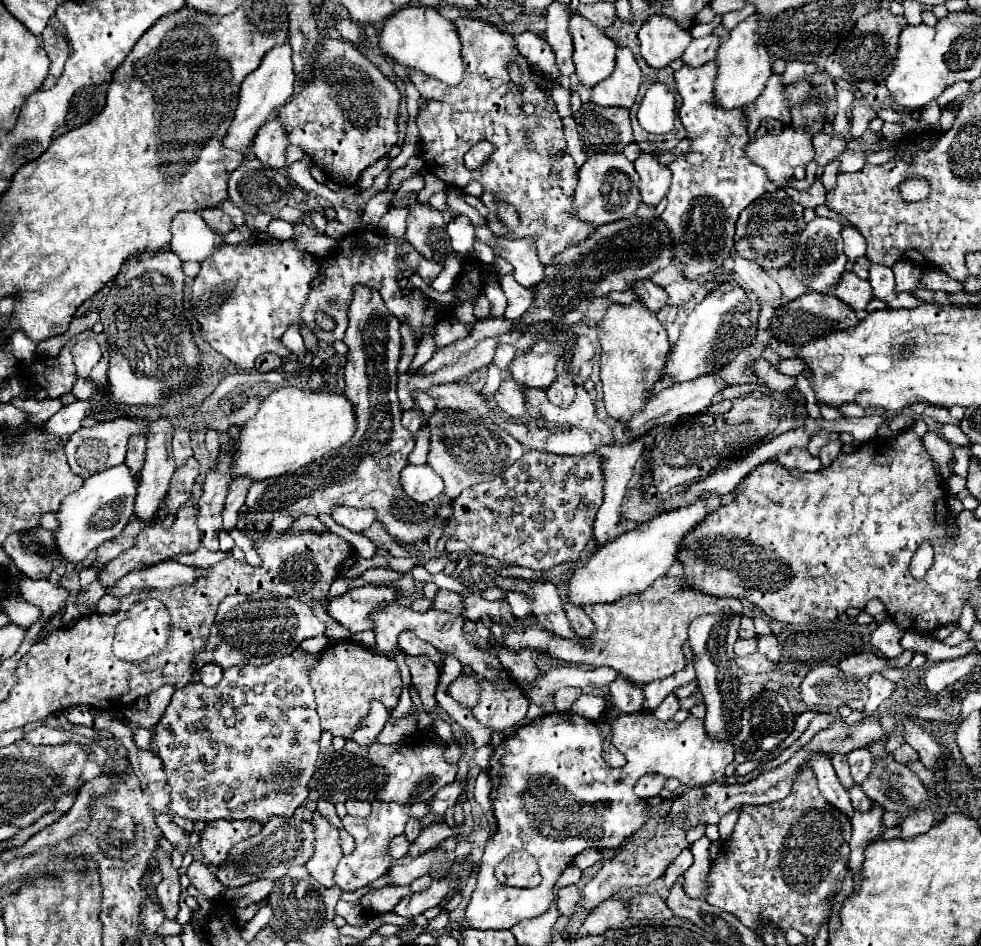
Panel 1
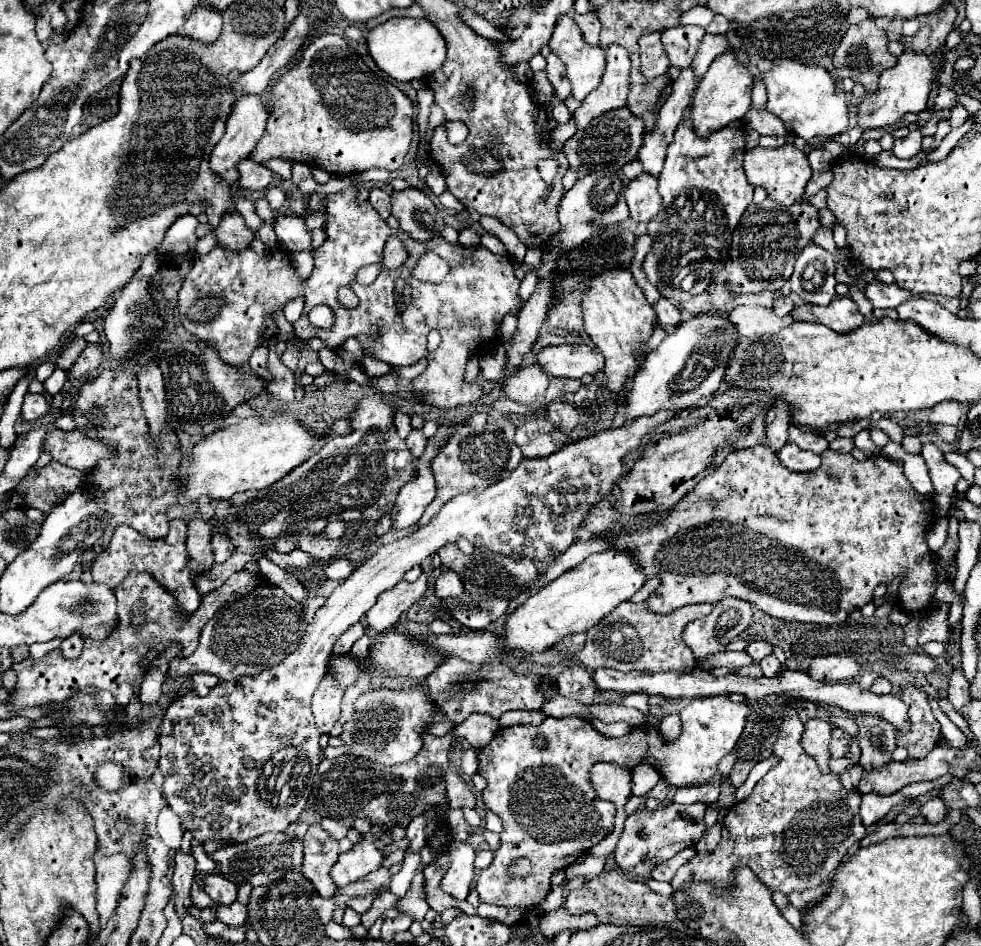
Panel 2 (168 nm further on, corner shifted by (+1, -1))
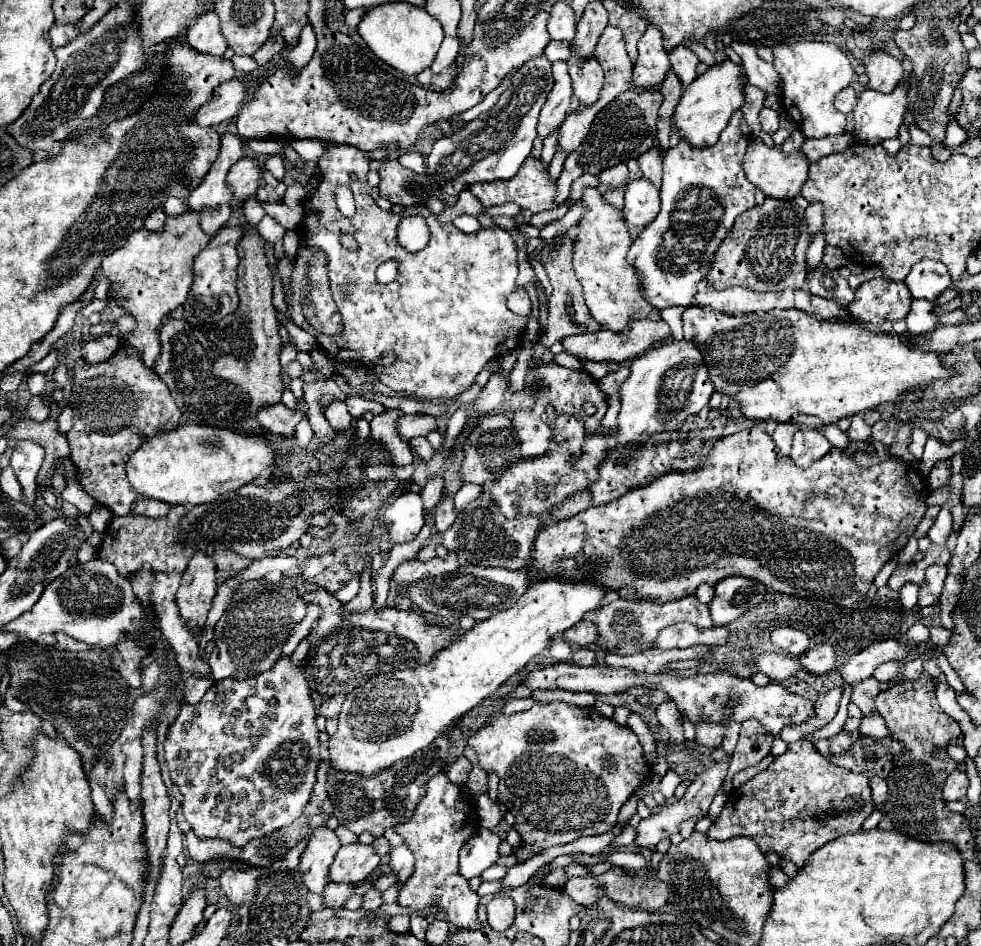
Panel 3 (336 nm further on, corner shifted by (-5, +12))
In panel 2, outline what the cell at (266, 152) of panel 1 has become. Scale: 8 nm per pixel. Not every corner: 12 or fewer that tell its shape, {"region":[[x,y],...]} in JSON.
{"region":[[250,157],[238,163],[238,187],[248,193],[272,185],[274,173]]}

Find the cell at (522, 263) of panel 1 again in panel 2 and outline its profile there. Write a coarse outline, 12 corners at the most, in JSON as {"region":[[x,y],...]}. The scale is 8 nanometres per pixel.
{"region":[[485,233],[480,245],[493,253],[502,253],[502,243],[495,235]]}

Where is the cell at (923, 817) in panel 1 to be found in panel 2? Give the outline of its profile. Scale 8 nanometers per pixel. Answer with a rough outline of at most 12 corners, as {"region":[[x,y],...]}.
{"region":[[932,797],[920,807],[928,823],[940,823],[946,815],[942,797]]}

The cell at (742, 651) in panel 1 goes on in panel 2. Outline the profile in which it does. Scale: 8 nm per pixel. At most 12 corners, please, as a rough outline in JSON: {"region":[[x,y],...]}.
{"region":[[754,641],[746,653],[754,661],[762,661],[774,651],[768,641]]}

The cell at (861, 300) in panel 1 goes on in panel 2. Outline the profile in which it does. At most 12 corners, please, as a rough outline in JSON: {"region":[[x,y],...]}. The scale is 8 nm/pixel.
{"region":[[876,279],[866,285],[874,307],[894,309],[912,297],[896,283]]}

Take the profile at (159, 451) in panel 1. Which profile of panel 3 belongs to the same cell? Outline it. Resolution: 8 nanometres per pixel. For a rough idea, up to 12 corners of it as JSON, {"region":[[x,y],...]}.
{"region":[[200,214],[132,232],[104,258],[126,340],[154,368],[160,320],[184,304],[210,236]]}

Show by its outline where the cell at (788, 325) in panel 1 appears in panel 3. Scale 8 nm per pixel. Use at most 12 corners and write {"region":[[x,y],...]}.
{"region":[[902,282],[860,284],[844,308],[864,324],[906,318],[912,296]]}

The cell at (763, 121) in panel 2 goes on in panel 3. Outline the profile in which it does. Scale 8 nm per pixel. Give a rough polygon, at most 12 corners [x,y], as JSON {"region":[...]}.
{"region":[[760,110],[762,130],[768,134],[778,130],[778,112]]}

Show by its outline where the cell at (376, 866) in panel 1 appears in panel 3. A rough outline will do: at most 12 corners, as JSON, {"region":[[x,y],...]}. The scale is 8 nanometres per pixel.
{"region":[[372,844],[338,850],[332,882],[360,882],[378,864]]}

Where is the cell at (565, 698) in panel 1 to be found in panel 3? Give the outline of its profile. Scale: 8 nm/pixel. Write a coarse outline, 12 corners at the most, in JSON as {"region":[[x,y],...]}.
{"region":[[580,648],[572,654],[578,666],[594,666],[594,650]]}

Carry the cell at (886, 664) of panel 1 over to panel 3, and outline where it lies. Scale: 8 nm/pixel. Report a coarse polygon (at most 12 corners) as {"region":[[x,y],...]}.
{"region":[[818,644],[800,656],[800,664],[818,676],[836,670],[830,644]]}

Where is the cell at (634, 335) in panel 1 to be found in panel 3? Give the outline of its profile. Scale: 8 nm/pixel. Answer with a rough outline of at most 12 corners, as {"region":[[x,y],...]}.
{"region":[[582,200],[574,272],[592,318],[626,334],[654,310],[622,210]]}

